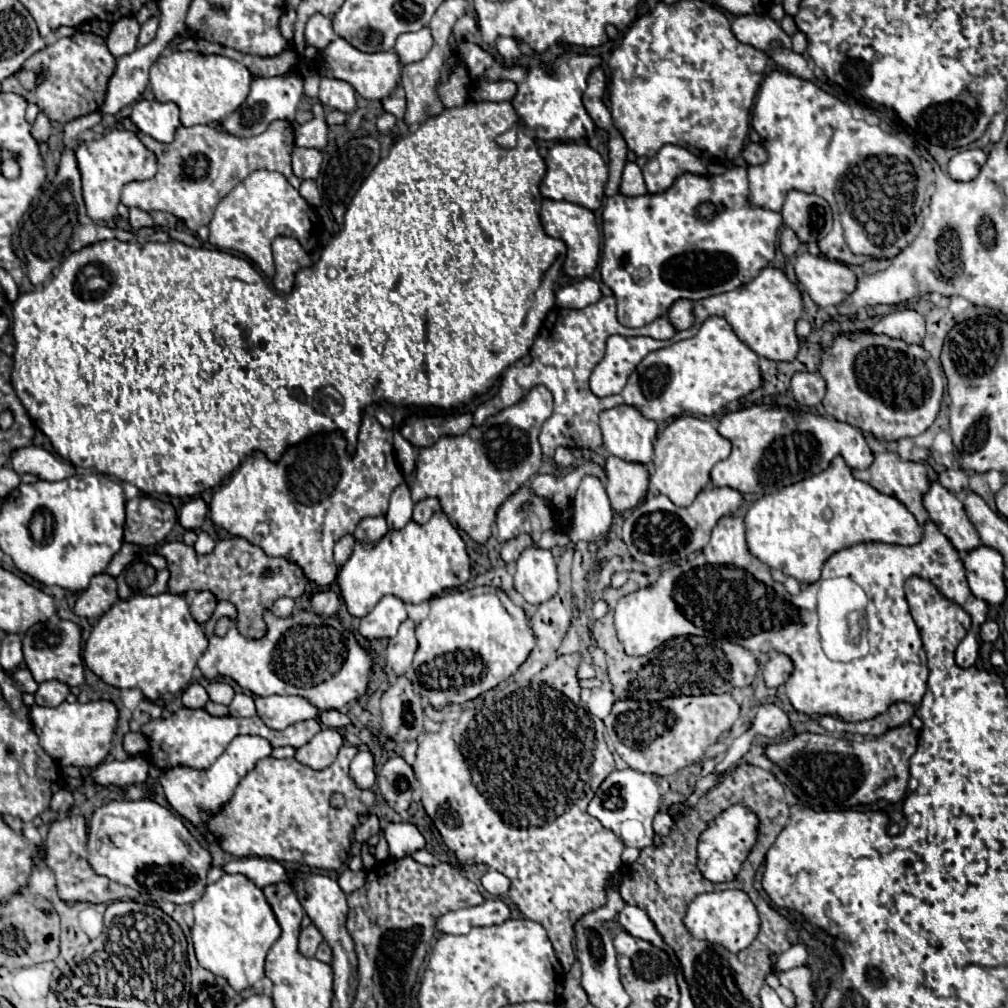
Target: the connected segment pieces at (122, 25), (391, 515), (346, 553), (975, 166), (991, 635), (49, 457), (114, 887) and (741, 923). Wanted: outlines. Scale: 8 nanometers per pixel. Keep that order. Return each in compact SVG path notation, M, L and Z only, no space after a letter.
M122 17L106 37L110 53L118 59L122 55L132 53L138 47L138 33L140 33L140 23L134 17Z
M406 483L398 485L390 497L390 507L386 511L386 521L390 529L402 529L412 519L414 501L410 497L410 487Z
M344 535L344 537L336 543L336 547L334 547L334 559L336 559L338 565L344 565L344 561L350 557L354 541L356 541L354 535Z
M966 149L956 153L948 163L948 173L956 181L970 181L978 175L980 167L986 163L986 153L982 149Z
M986 621L982 625L982 629L980 629L980 637L982 637L982 641L988 641L988 643L996 641L996 637L998 637L998 623L996 621Z
M34 445L18 449L12 455L10 465L18 475L32 473L38 479L46 479L46 481L60 481L60 479L74 475L74 467L70 463L66 463L66 461L54 457L52 453L48 453L46 449L40 449Z
M68 815L64 819L56 819L50 829L48 837L44 841L44 857L48 867L54 871L58 881L58 893L64 901L92 901L92 903L108 903L114 899L138 899L140 893L134 889L122 887L114 881L108 881L108 877L100 877L94 873L94 869L88 865L88 861L82 857L86 855L86 841L88 841L88 825L82 815Z
M736 889L698 895L690 903L684 923L692 931L694 937L706 939L710 943L720 943L732 953L746 949L754 941L754 937L758 935L758 929L760 929L760 917L758 917L754 903L750 901L750 897L744 891L736 891Z

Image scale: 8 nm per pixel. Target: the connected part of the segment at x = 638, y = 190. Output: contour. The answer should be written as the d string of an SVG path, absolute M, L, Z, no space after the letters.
M626 163L624 173L622 173L622 185L620 185L620 193L628 195L628 197L638 197L638 195L646 195L646 185L642 179L642 171L636 163Z

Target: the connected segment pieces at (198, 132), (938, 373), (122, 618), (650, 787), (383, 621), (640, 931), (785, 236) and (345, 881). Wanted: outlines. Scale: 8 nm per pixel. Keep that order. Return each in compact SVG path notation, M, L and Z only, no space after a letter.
M272 121L262 135L250 139L228 135L214 123L178 127L170 143L160 143L140 131L138 139L156 155L158 171L152 179L124 185L122 203L144 211L172 213L182 219L192 233L212 221L216 205L252 171L270 169L282 173L286 179L292 177L290 155L294 149L294 127L290 121Z
M858 333L856 339L848 339L848 335L836 337L836 341L822 353L820 375L826 379L826 395L824 409L830 417L854 425L862 431L870 431L878 439L902 439L916 437L924 433L936 419L940 411L940 401L944 395L944 379L942 365L932 359L932 355L922 345L908 345L898 339L890 339L886 335Z
M164 591L160 595L132 595L128 599L116 601L112 609L106 611L94 625L84 645L84 661L104 683L118 689L138 687L146 699L156 701L166 693L178 693L190 685L196 661L206 647L208 637L204 633L204 627L192 617L186 597Z
M634 769L612 771L588 805L588 813L592 817L596 817L606 829L610 829L618 839L622 839L626 847L636 847L636 849L652 845L654 841L652 821L660 811L662 811L662 795L656 781L652 779L652 775Z
M382 597L380 603L360 621L360 635L366 639L394 637L400 623L406 621L406 605L398 597Z
M624 905L624 909L618 915L620 925L638 939L660 939L660 933L656 933L656 925L652 925L652 919L644 909L636 905Z
M784 227L782 235L780 235L780 249L784 255L794 255L800 249L800 239L788 227Z
M344 869L344 871L340 873L340 877L338 877L338 885L340 885L340 889L342 889L346 895L352 893L352 891L356 891L356 889L360 889L360 885L364 885L364 881L366 881L366 873L364 873L364 871L354 873L354 871L350 871L350 869Z

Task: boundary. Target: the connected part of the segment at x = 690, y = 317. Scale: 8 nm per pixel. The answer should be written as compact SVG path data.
M680 299L680 301L676 301L676 303L670 307L668 319L672 321L672 325L674 325L678 331L690 329L690 327L694 325L696 317L694 317L694 313L692 313L692 307L694 307L694 303L688 301L688 299Z

